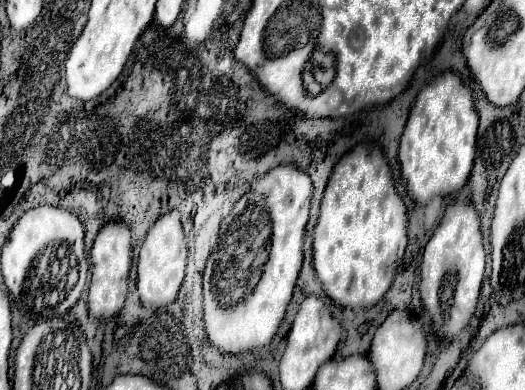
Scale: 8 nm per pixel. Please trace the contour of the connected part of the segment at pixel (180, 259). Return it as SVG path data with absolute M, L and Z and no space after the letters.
M179 212L163 214L155 226L147 232L145 242L141 246L139 264L137 264L137 290L141 296L141 304L145 308L161 308L173 304L181 282L185 278L185 264L187 264L187 244L179 220Z

